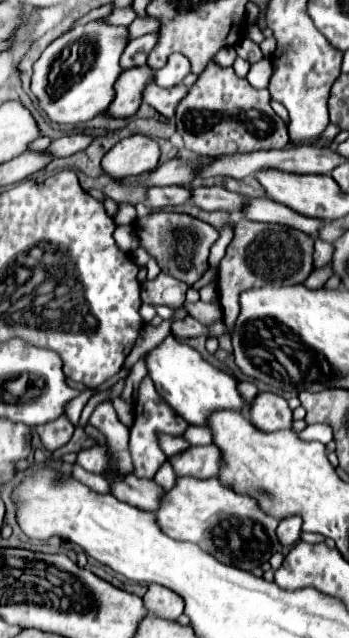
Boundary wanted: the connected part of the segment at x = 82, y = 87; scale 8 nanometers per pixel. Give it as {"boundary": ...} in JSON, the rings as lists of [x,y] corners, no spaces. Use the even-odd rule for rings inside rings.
{"boundary":[[[95,19],[85,25],[75,25],[71,31],[57,37],[37,59],[33,67],[33,81],[31,81],[31,91],[33,95],[37,95],[39,105],[47,113],[47,117],[59,125],[77,125],[105,111],[115,99],[115,81],[123,73],[119,59],[127,43],[129,43],[129,29],[119,25],[109,25],[105,19]]]}

